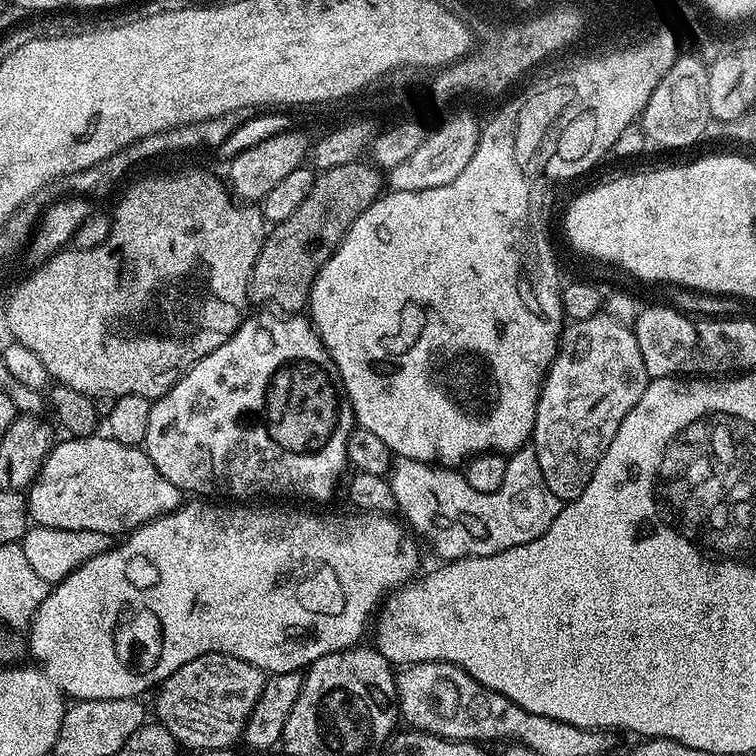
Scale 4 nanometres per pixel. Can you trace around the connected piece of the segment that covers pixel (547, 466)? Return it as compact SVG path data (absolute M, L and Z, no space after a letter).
M597 314L585 320L569 323L567 327L565 327L560 338L560 347L556 350L556 357L552 360L552 365L549 366L548 371L545 372L540 385L540 396L536 399L536 417L534 418L534 426L532 427L530 437L531 447L536 450L538 466L542 466L542 478L546 482L546 486L561 502L577 500L586 490L586 486L590 482L590 478L594 474L598 462L606 454L610 442L614 442L614 434L618 434L618 426L622 426L626 414L630 414L630 410L636 405L638 398L642 398L649 379L650 377L646 366L642 362L642 350L638 350L638 342L636 341L636 334L633 329L619 325L614 318L607 314Z

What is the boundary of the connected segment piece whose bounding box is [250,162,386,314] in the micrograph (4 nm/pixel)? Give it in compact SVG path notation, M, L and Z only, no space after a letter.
M364 163L334 166L321 171L306 196L306 202L302 202L290 218L275 225L265 235L252 271L250 296L253 301L269 300L272 303L269 305L288 314L299 313L303 309L300 307L309 303L312 283L320 267L343 242L352 223L382 195L386 180L381 169Z

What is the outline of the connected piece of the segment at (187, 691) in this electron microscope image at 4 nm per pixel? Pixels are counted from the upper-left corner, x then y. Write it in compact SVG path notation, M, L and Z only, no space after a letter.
M207 652L174 670L174 674L159 685L155 693L156 716L185 749L231 749L235 740L244 735L265 679L265 673L250 662L242 662L242 658Z

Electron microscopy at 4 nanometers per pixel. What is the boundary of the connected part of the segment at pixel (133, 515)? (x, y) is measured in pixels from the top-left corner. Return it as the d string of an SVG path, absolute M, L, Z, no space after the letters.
M93 434L53 443L26 499L33 525L94 530L116 538L180 507L182 492L156 469L143 447L131 448L107 434Z

